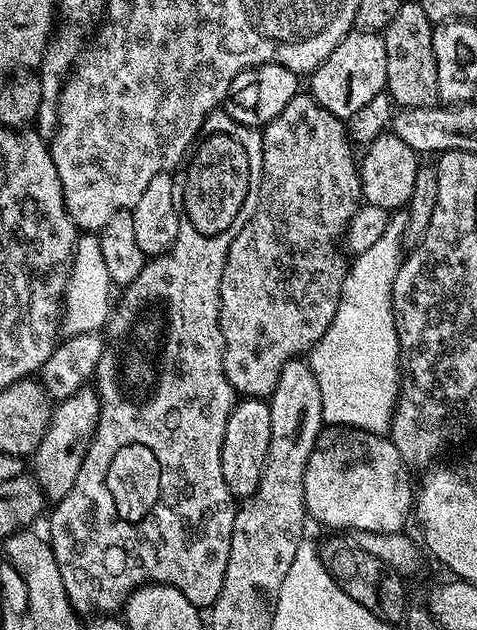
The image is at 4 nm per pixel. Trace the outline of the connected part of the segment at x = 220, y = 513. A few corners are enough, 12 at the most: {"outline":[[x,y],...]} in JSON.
{"outline":[[184,220],[108,321],[48,543],[79,614],[224,586],[231,233]]}

